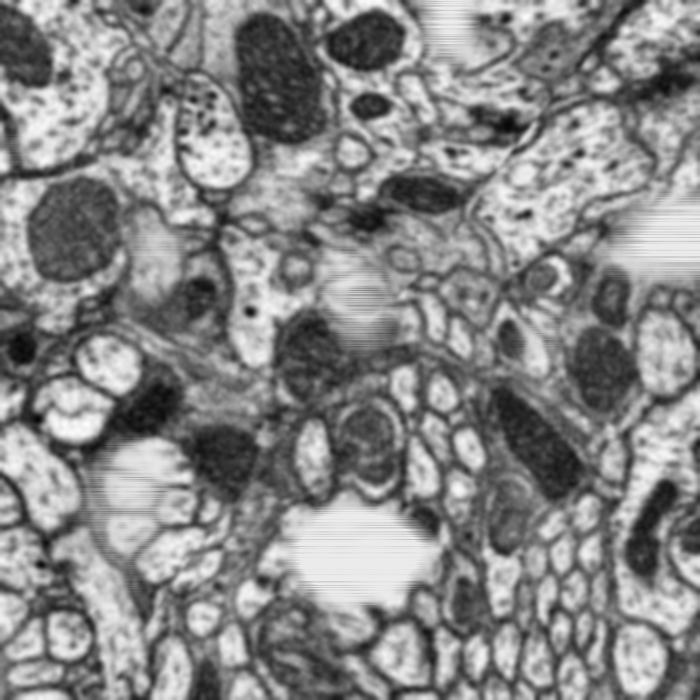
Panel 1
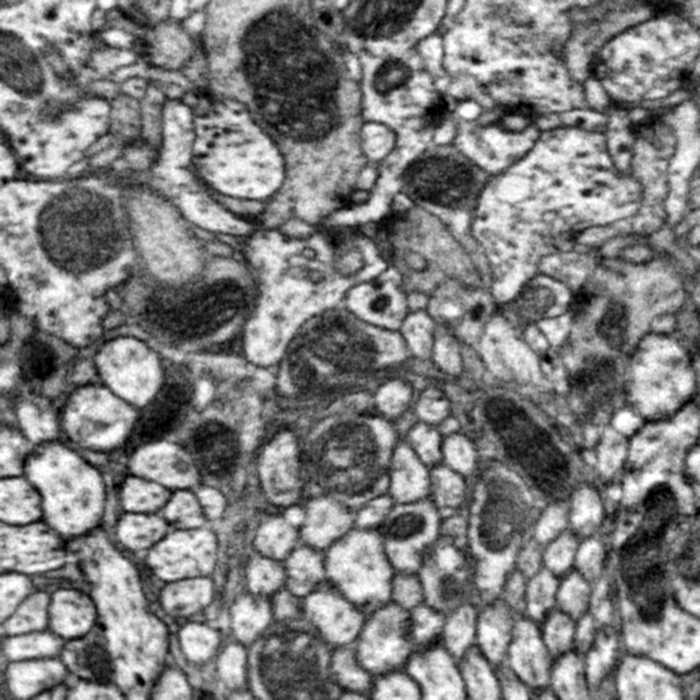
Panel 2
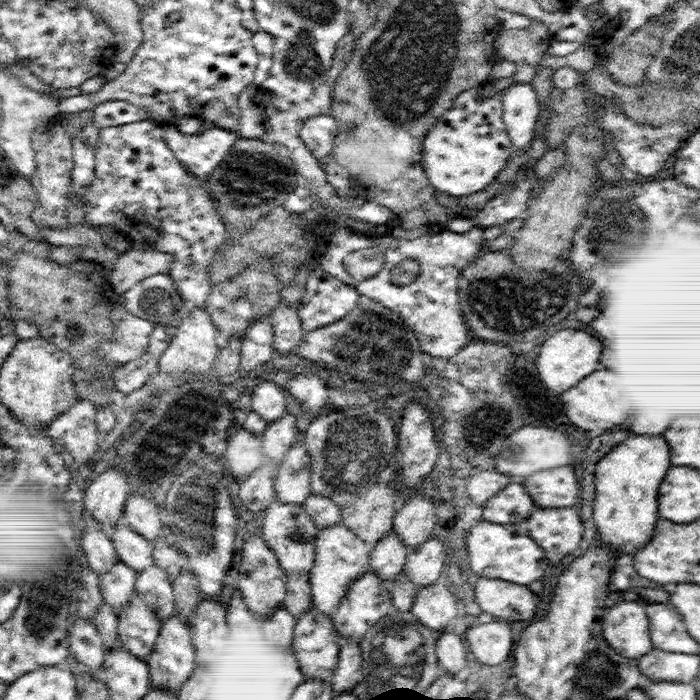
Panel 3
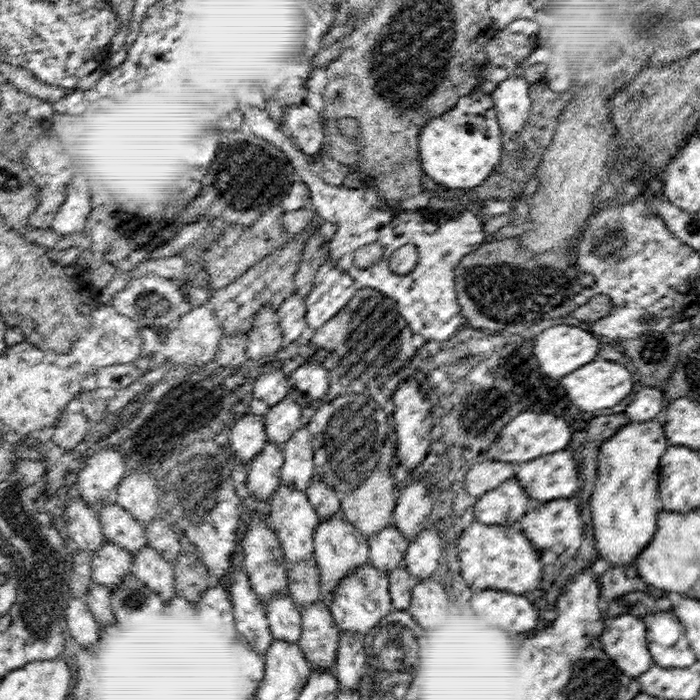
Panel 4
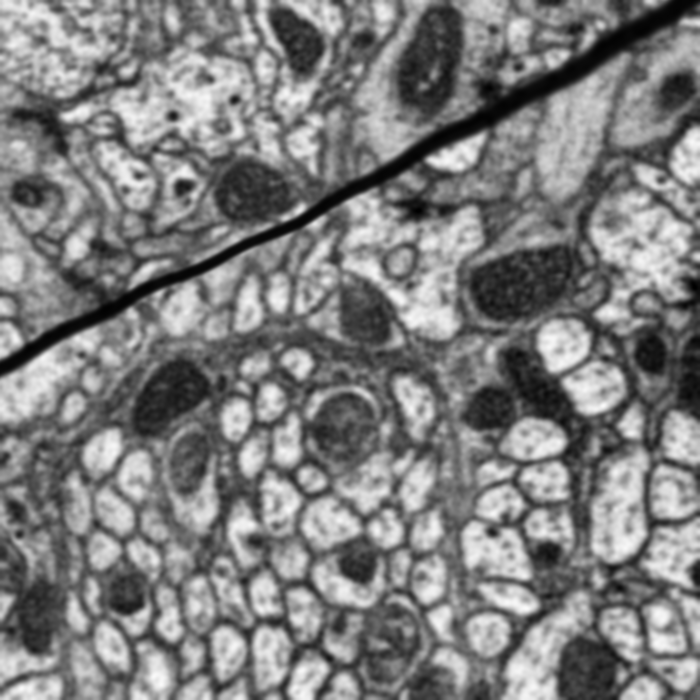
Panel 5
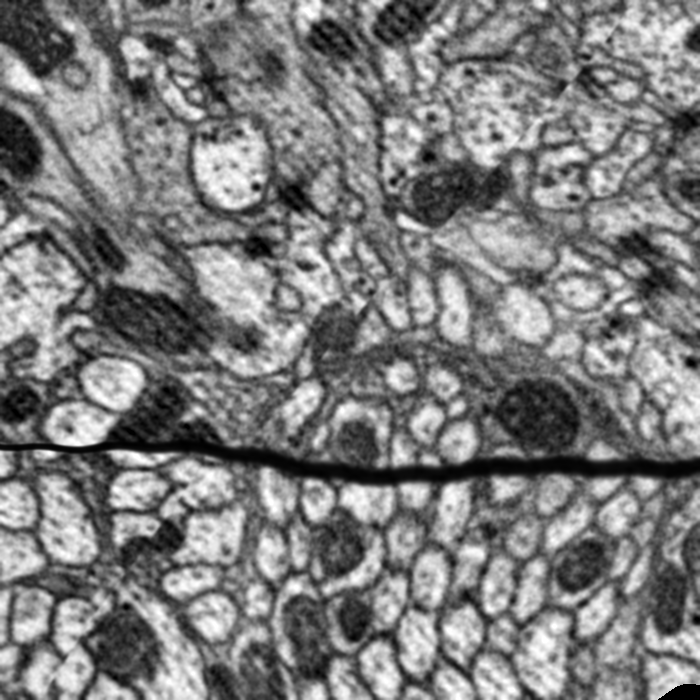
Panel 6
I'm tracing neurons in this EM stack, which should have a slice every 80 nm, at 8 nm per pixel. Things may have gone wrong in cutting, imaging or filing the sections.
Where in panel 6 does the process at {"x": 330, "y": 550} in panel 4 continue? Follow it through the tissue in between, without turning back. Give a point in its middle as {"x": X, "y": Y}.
{"x": 373, "y": 497}

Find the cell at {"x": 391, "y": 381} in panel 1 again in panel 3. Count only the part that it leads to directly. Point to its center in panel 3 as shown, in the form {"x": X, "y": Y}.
{"x": 309, "y": 392}

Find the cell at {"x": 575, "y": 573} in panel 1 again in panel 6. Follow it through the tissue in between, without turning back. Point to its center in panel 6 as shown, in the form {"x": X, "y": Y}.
{"x": 619, "y": 513}

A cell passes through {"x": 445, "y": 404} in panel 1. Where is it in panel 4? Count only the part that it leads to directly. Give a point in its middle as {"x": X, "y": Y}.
{"x": 271, "y": 387}

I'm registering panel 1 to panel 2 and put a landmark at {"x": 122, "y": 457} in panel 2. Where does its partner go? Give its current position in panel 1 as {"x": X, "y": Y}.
{"x": 100, "y": 451}

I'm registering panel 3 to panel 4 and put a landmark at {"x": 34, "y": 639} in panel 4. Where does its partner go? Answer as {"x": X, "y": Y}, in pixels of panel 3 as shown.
{"x": 37, "y": 651}

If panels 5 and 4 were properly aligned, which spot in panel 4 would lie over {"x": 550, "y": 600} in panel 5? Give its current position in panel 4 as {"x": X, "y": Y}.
{"x": 551, "y": 615}

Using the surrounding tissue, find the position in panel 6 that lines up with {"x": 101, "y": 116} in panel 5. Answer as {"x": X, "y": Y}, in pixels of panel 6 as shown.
{"x": 630, "y": 115}

